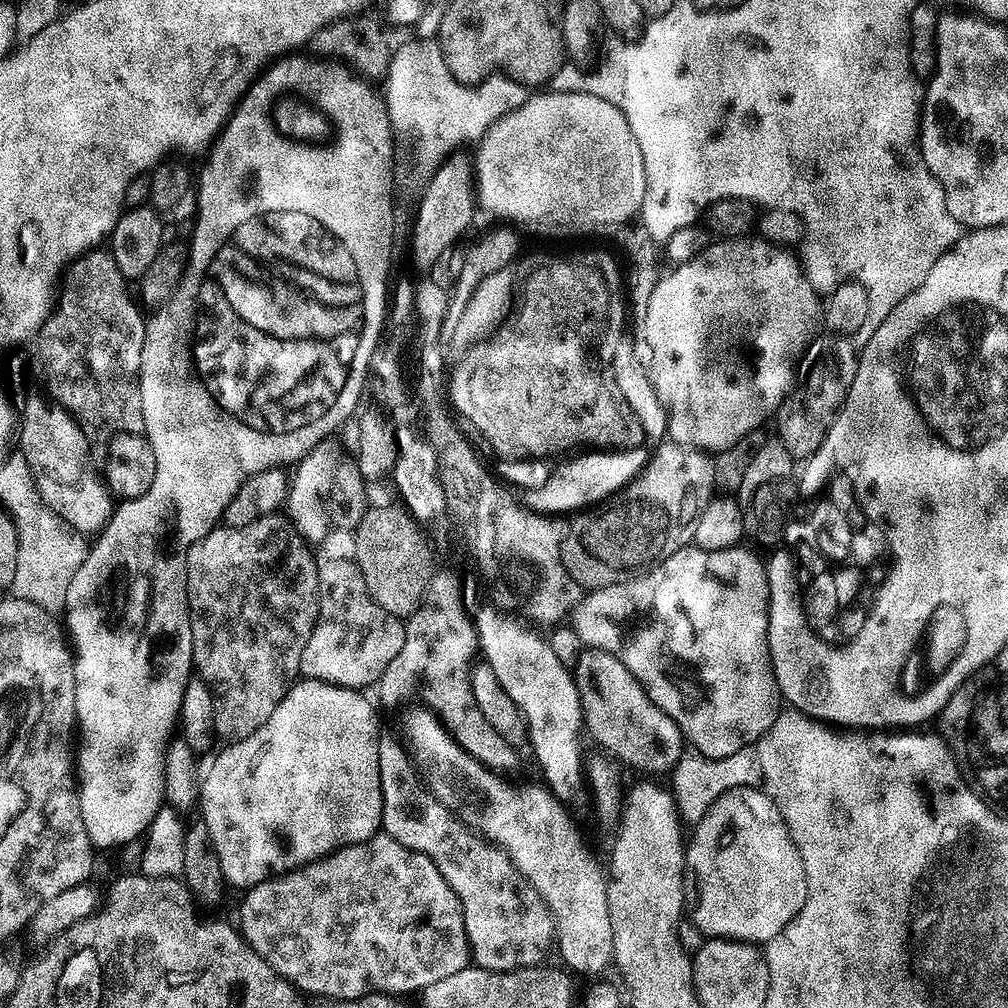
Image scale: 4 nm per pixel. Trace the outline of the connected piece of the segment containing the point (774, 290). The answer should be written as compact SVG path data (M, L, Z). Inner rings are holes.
M745 234L739 238L720 238L709 243L702 254L690 258L690 262L677 264L652 288L648 296L648 305L642 308L642 326L644 322L644 344L648 347L648 364L646 371L653 384L657 397L666 406L668 414L667 435L671 443L685 444L688 448L698 448L702 452L715 454L734 446L746 434L757 431L764 423L771 421L780 404L788 393L792 391L798 380L796 363L801 363L808 345L812 343L822 324L822 300L818 293L810 286L799 259L792 256L787 247L772 244L752 234Z

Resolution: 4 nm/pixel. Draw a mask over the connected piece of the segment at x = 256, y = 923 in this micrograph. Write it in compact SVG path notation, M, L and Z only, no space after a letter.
M377 834L368 840L351 844L345 848L339 848L337 852L332 852L329 856L322 857L321 860L312 860L309 864L304 864L292 872L283 872L280 876L272 876L266 882L255 884L253 888L247 889L243 896L244 901L240 904L240 924L238 923L240 935L282 979L304 994L309 992L312 996L330 1000L353 1000L369 996L371 992L385 994L416 992L416 994L420 994L423 993L426 986L431 986L442 978L450 978L454 974L458 974L458 970L469 967L470 964L462 906L458 902L454 890L450 890L446 878L442 878L442 874L438 874L438 866L434 866L434 862L430 862L430 858L426 858L426 854L411 852L406 846L402 846L402 842L383 834Z

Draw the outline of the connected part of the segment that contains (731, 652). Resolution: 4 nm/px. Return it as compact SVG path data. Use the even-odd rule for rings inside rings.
M695 546L683 548L670 554L670 558L666 558L661 564L648 569L643 576L635 576L632 580L614 586L591 589L570 613L570 627L576 632L581 645L584 648L597 648L618 658L618 662L622 662L622 666L626 666L626 670L630 670L630 674L634 674L637 682L644 687L644 693L652 699L654 706L661 708L676 723L685 741L700 755L711 760L726 758L738 750L753 747L764 737L766 730L774 726L774 718L778 715L776 679L768 649L768 569L763 559L759 560L750 549L742 547L720 550L704 550Z

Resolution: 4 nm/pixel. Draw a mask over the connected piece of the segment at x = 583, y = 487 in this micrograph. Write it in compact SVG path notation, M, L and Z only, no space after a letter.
M643 447L627 450L592 450L587 453L589 456L568 460L561 468L556 466L551 469L546 484L540 489L525 491L522 496L523 503L536 512L545 514L572 514L585 506L599 505L613 492L620 491L644 469L649 457L649 453L644 451Z

